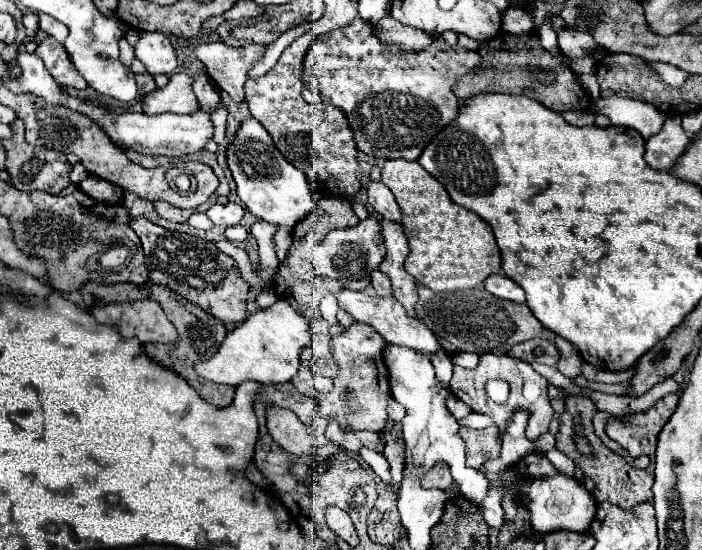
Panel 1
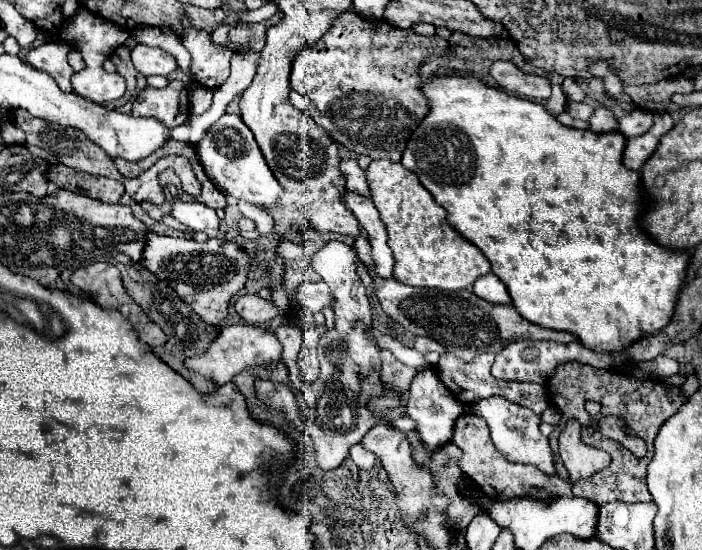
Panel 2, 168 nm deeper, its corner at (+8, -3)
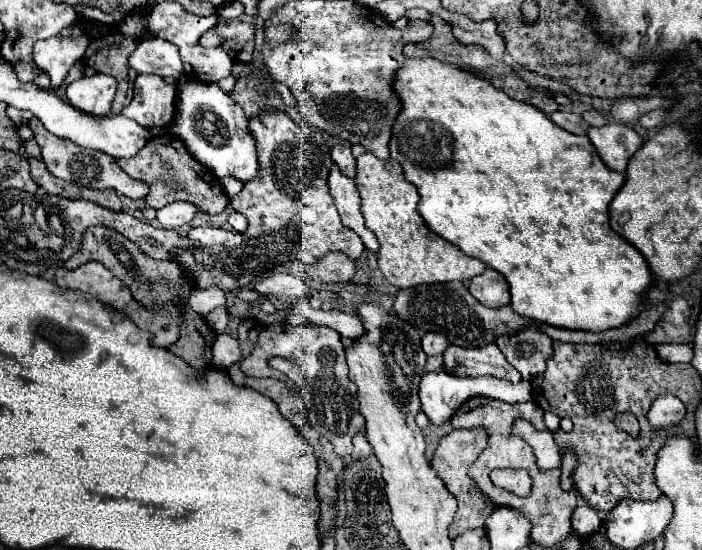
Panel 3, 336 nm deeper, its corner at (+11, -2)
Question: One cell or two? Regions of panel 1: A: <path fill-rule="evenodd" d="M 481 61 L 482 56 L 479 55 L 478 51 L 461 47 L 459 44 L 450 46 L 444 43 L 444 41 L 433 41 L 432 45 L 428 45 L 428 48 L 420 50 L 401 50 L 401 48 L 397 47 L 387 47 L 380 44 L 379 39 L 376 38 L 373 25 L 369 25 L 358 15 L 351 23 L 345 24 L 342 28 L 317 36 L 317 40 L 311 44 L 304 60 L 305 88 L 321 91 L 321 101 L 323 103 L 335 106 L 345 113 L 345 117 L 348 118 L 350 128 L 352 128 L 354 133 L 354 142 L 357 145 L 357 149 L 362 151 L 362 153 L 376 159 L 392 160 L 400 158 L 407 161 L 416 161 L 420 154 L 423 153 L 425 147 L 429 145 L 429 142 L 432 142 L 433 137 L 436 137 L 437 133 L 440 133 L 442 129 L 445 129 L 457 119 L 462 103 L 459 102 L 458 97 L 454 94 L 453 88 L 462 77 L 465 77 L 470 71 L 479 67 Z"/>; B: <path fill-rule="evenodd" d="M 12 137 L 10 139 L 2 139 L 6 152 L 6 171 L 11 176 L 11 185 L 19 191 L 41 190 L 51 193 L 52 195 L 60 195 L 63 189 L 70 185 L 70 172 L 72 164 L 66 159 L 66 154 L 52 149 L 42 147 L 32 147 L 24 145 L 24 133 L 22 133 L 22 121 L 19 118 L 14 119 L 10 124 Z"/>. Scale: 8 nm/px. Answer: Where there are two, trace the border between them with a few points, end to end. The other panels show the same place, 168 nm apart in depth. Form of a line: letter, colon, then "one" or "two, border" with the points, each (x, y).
A: one
B: one

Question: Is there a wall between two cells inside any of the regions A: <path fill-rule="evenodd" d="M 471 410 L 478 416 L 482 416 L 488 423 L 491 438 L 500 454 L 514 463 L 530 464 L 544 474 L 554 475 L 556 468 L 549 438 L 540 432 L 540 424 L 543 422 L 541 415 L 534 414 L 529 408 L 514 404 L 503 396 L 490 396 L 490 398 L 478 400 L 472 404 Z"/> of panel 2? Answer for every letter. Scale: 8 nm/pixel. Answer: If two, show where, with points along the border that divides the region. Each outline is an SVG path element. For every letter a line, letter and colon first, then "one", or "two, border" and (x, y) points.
A: one

